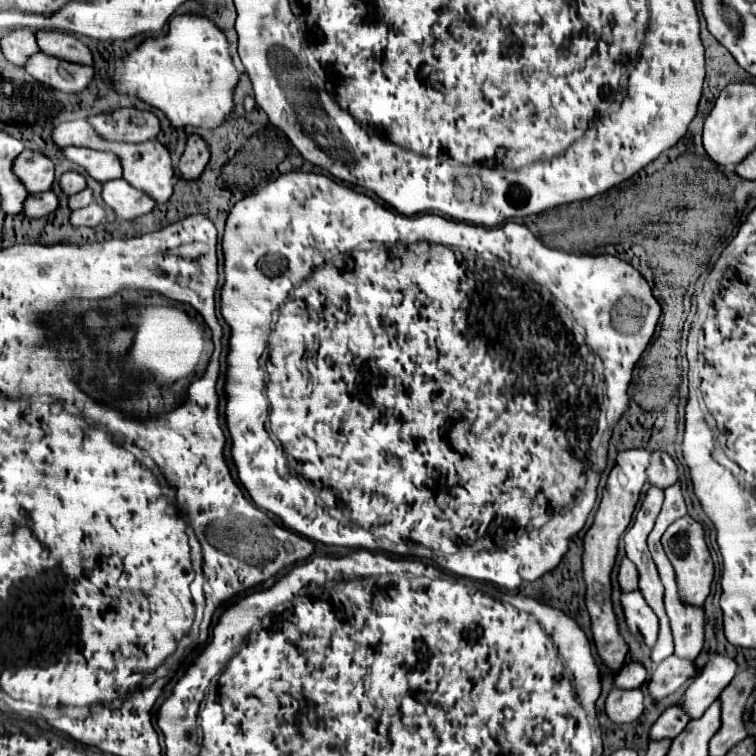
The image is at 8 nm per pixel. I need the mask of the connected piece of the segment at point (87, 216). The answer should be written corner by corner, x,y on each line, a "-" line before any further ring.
92,203
92,205
84,207
84,209
76,209
72,213
72,217
70,217
70,223
76,225
76,227
80,227
80,225
96,227
96,225
100,225
104,221
104,217
106,217
104,207
98,205
98,203

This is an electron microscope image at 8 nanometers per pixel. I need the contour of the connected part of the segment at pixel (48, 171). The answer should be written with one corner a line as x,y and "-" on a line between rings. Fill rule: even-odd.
26,149
16,159
16,175
28,185
30,193
48,191
54,183
54,163
44,153

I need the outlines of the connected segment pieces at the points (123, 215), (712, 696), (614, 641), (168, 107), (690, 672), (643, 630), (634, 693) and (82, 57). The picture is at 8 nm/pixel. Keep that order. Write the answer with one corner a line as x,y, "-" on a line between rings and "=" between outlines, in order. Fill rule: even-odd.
124,177
104,183
102,189
104,203
116,211
118,219
136,219
138,215
150,213
156,201
144,191
132,187
=
716,655
706,663
706,667
696,675
696,681
690,683
684,695
684,707
688,709
692,719
700,717
712,705
712,701
718,699
718,695
732,681
736,671
738,665
732,657
=
644,447
626,449
626,451
618,453
616,465
612,467
612,471
608,475
604,497
602,497
600,507
596,511
594,523
584,537
582,563
584,563
584,581
586,581
586,587
588,587
586,589
586,607
588,607
588,613
590,613
590,619
592,619
592,637
594,637
598,655
612,669
620,669
624,665
626,655
628,655
628,645
626,645
624,637
620,635
618,617
616,617
614,607
612,607
610,573
612,573
612,567
616,563
620,537
626,531
626,527
630,525
634,507
636,507
640,491
642,491
642,485
646,483
648,465
650,465
650,451
644,449
=
178,15
170,21
170,33
158,39
146,39
140,49
116,61
112,83
118,91
136,95
148,105
166,113
174,127
216,127
230,113
232,89
238,83
238,73
228,55
228,45
218,27
198,15
-
188,29
196,29
188,37
-
188,89
196,95
188,95
=
668,657
664,659
652,673
648,691
654,699
662,699
674,691
678,691
688,679
692,679
698,673
698,667
690,659
682,657
=
636,589
622,595
622,607
626,615
626,623
634,633
640,633
644,637
644,643
648,647
654,647
658,637
658,617
646,603
644,595
=
612,689
606,699
606,713
614,723
630,723
642,715
644,693
640,689
=
38,31
36,39
40,41
40,49
52,57
60,57
64,61
80,63
80,65
94,65
92,51
78,41
76,37
62,33
62,31

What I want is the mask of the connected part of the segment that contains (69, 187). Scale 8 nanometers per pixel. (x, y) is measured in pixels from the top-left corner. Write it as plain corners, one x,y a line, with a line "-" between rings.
68,171
68,173
64,173
62,179
60,179
60,187
62,187
62,191
64,191
66,195
80,193
86,185
88,185
88,183
86,183
86,177
84,177
82,173
78,173
78,171

